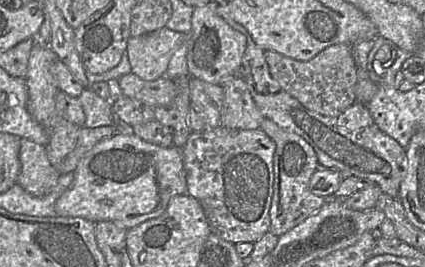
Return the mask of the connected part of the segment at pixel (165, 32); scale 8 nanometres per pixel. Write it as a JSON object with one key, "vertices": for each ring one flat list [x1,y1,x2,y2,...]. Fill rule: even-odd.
{"vertices":[[164,26,154,32,130,37,125,54,131,73,145,81,165,76,173,54,180,48,185,35]]}

